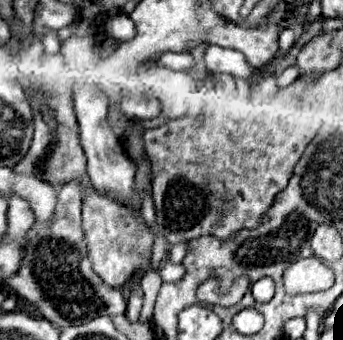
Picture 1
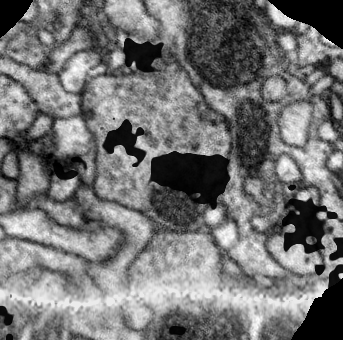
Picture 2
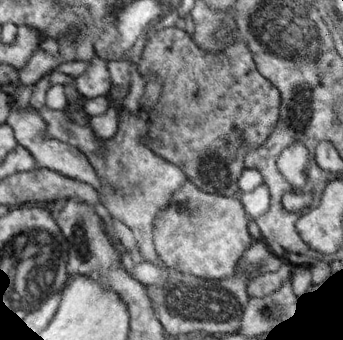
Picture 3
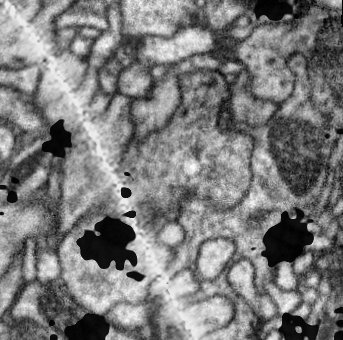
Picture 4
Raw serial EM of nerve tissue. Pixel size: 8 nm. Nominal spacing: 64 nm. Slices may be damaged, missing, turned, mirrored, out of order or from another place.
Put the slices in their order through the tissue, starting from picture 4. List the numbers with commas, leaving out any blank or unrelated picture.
4, 3, 2, 1

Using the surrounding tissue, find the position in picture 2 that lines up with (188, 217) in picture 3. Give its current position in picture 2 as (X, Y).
(163, 259)

